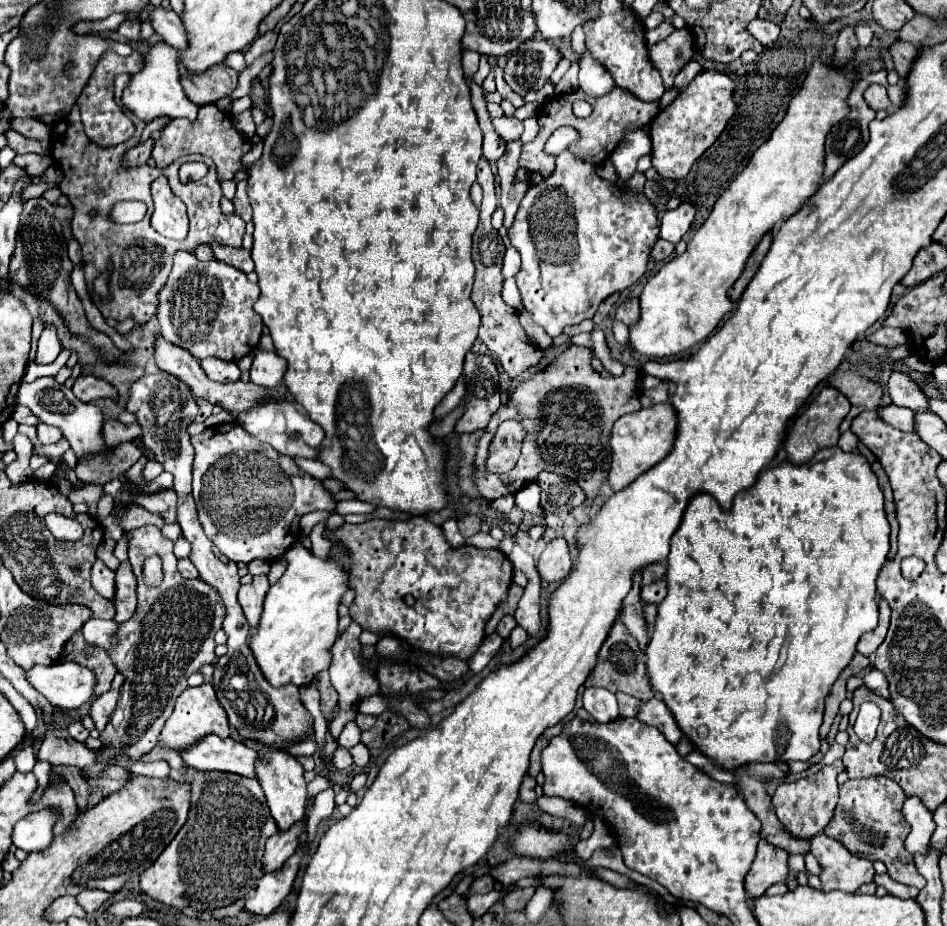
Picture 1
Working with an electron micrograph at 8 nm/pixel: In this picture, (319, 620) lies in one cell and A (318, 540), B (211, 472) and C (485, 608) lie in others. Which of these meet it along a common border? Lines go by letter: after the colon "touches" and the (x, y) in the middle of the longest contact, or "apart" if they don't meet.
A: touches (318, 556)
B: touches (290, 547)
C: touches (349, 579)

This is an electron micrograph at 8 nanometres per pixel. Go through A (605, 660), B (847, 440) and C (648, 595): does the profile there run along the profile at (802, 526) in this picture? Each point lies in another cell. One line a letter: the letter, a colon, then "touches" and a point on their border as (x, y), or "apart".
A: touches (648, 675)
B: touches (845, 451)
C: touches (666, 590)

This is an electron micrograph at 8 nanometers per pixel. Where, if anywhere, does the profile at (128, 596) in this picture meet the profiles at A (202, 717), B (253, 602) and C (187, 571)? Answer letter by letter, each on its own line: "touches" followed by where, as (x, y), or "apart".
A: apart
B: apart
C: apart

